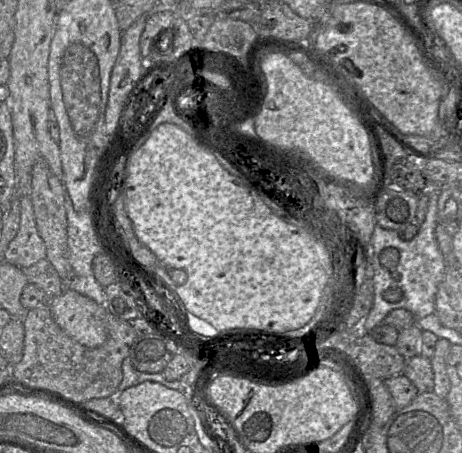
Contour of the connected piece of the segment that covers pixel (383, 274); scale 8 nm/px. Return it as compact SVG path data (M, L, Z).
M428 182L428 210L413 239L404 241L397 231L375 225L367 244L367 262L372 266L374 299L370 312L361 323L364 331L370 332L395 309L406 309L415 319L435 312L435 296L446 273L445 261L435 238L437 203L442 186Z

